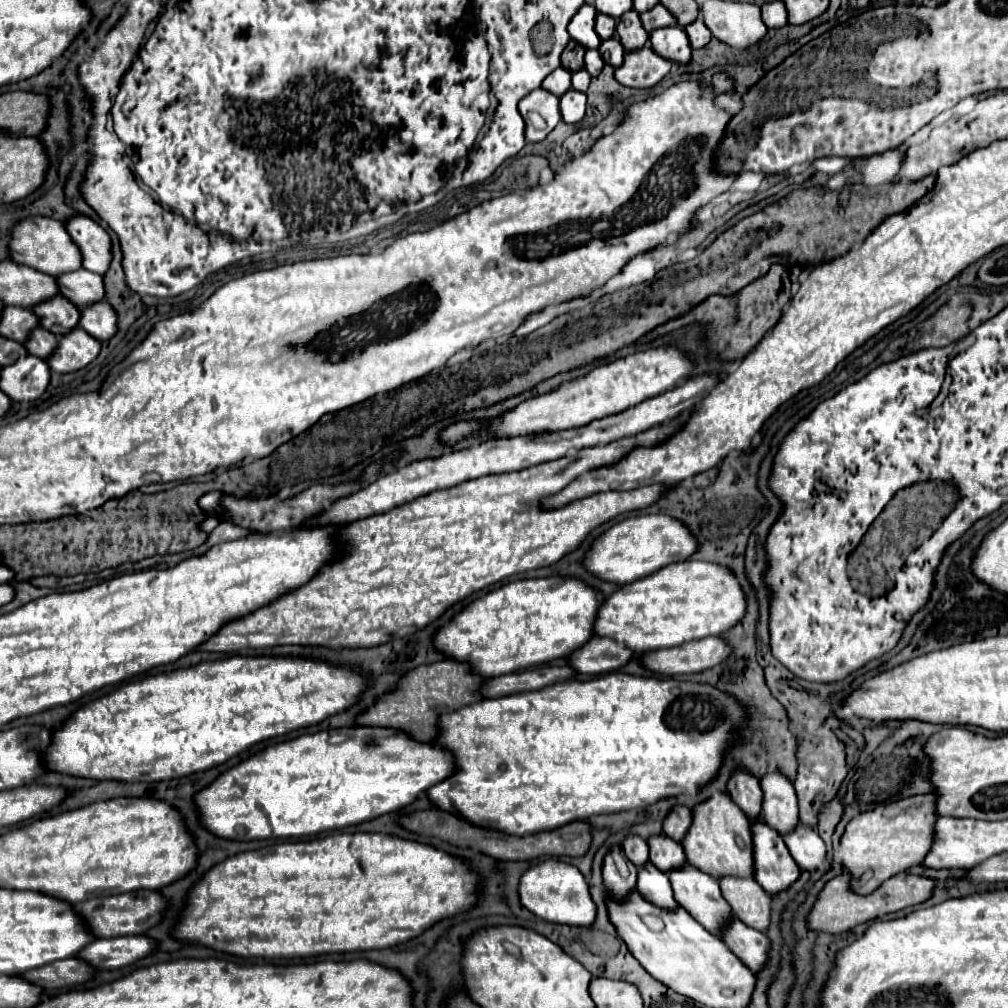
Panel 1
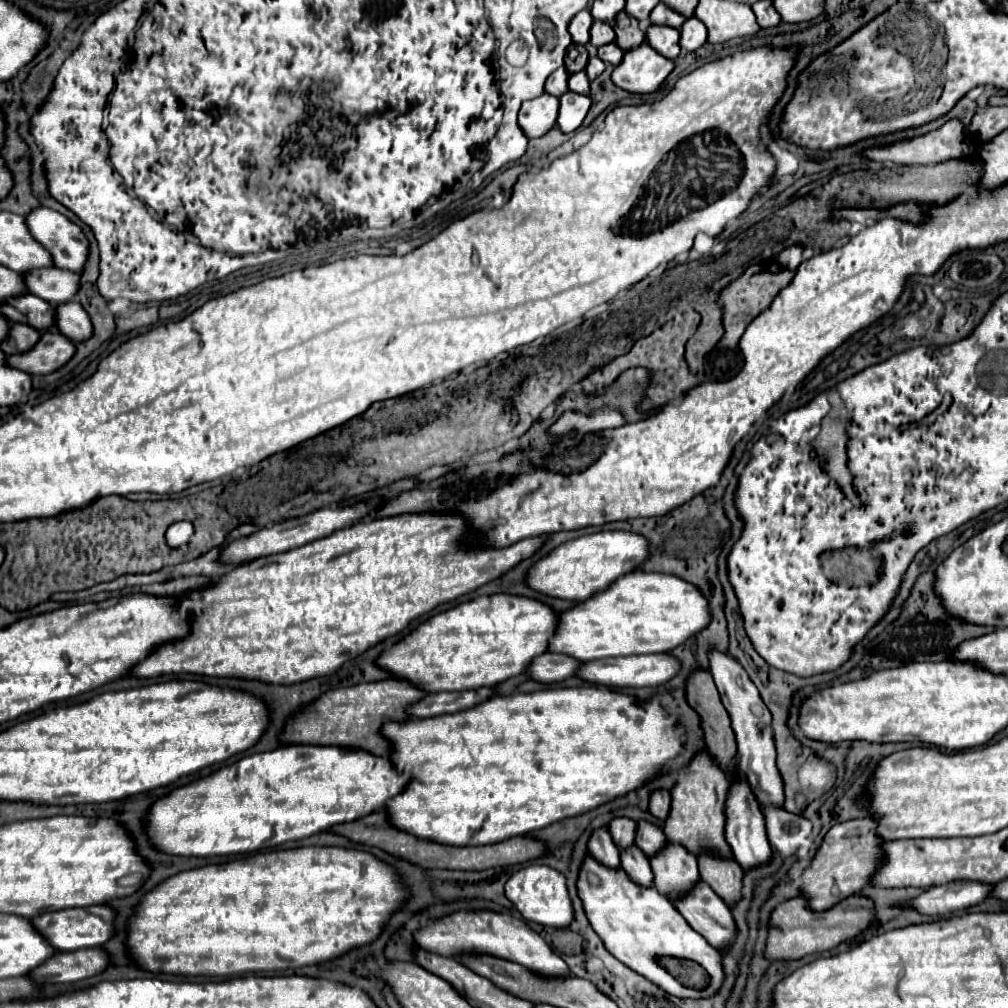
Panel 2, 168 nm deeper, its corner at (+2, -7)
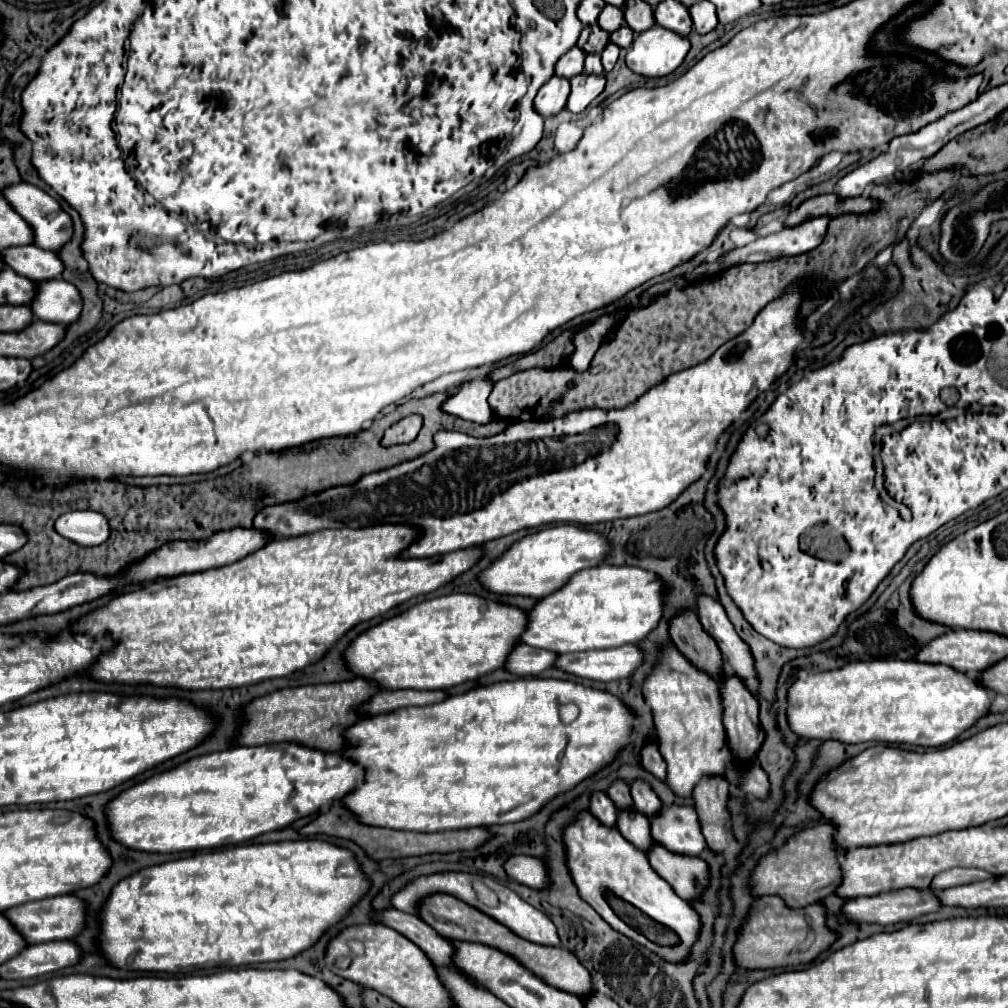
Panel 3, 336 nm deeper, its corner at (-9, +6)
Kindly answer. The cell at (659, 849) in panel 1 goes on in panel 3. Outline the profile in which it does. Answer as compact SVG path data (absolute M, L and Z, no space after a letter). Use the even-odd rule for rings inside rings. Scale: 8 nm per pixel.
M642 778L634 780L630 784L630 792L632 792L632 800L634 800L636 810L642 812L642 814L646 814L648 818L654 816L662 808L660 798L656 796L656 792L652 790L652 786L646 780L642 780Z

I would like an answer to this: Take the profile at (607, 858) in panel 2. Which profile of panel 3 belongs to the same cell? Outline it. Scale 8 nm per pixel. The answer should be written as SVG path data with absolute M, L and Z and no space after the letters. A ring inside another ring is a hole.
M592 792L592 796L590 796L590 808L588 810L602 824L606 824L606 826L614 826L616 824L618 808L612 804L612 800L608 800L606 792Z

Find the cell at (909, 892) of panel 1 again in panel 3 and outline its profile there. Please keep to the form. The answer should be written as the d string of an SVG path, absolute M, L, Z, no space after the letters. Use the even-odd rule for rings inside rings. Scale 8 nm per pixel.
M762 896L752 902L748 916L738 930L738 938L732 952L736 966L742 970L772 970L808 964L834 940L836 934L826 928L824 908L820 904L812 904L802 910L792 910L778 896Z

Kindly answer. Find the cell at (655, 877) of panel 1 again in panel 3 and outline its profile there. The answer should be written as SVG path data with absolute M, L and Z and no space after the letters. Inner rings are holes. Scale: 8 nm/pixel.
M626 808L624 812L618 810L618 822L616 828L620 834L634 844L640 850L646 850L652 846L652 836L650 836L650 822L646 816L640 816L634 808Z

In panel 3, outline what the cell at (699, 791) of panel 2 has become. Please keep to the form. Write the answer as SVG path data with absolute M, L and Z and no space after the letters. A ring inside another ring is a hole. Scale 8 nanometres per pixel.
M668 644L662 648L654 670L646 676L642 696L652 708L660 752L668 766L666 782L678 796L692 796L692 788L704 774L724 774L724 756L720 752L726 740L722 704L718 682L708 672L700 672L700 668Z

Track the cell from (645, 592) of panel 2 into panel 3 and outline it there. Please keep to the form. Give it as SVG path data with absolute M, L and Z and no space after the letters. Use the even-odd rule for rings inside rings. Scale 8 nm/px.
M596 566L584 572L576 572L568 584L546 598L540 598L528 612L528 624L524 634L520 634L518 644L528 644L532 648L550 650L554 654L586 652L600 648L618 648L620 644L634 644L642 640L648 632L658 626L662 614L662 582L652 574L636 566Z

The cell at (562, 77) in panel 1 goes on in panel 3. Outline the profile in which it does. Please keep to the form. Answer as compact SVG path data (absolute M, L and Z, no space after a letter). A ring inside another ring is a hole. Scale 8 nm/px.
M578 46L570 48L570 52L566 52L558 62L556 62L556 74L558 76L564 76L564 78L572 78L580 72L584 72L584 58L586 58L586 52L580 50Z

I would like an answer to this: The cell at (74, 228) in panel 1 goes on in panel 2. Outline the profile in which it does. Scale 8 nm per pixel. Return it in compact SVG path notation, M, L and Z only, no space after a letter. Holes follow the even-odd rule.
M47 207L35 209L27 217L27 225L33 237L53 253L55 267L81 273L89 257L89 239L79 225Z

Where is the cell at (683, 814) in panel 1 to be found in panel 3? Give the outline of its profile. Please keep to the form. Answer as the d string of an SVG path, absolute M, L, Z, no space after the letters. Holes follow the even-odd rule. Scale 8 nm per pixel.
M650 738L642 748L642 766L652 772L656 778L666 780L666 762L658 750L656 738Z

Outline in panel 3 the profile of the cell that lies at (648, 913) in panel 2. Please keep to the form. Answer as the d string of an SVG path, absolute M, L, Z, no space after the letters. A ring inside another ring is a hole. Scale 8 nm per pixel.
M588 810L578 812L576 820L572 820L562 830L562 840L564 840L564 848L566 848L568 872L572 872L572 880L576 884L580 896L612 928L616 928L624 936L632 938L634 942L644 944L646 948L654 950L656 954L660 954L662 958L666 958L670 962L682 962L686 958L688 948L698 938L700 918L686 900L680 900L680 896L676 896L676 892L672 892L672 888L666 880L660 880L660 876L656 876L656 872L652 872L652 866L648 864L644 850L634 848L628 840L624 840L624 836L620 836L620 832L616 828L608 828L608 826L600 824ZM606 892L616 894L618 898L630 902L632 906L636 906L638 910L648 914L652 920L656 920L656 922L664 924L666 928L670 928L672 932L676 932L676 936L680 938L680 944L678 946L658 946L658 944L652 944L646 936L642 936L634 928L628 928L628 924L624 924L614 914L610 904L606 902Z

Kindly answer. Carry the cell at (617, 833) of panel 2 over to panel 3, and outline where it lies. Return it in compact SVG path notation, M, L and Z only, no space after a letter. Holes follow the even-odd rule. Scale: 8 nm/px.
M614 780L612 786L608 788L608 796L610 796L610 800L612 800L618 808L630 808L630 806L632 806L630 786L628 786L624 780Z

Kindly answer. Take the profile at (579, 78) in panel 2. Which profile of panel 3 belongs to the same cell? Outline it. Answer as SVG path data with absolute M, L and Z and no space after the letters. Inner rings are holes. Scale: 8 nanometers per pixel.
M586 54L584 72L586 72L586 74L604 74L602 62L600 62L600 54Z

